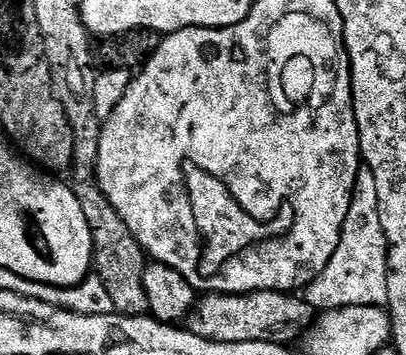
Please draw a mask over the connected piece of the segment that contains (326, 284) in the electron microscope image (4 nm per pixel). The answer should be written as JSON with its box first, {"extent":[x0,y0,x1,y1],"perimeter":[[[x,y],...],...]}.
{"extent":[305,160,387,311],"perimeter":[[[360,160],[355,194],[351,197],[349,215],[345,215],[339,246],[337,251],[333,251],[333,259],[329,259],[325,271],[321,271],[321,275],[317,275],[306,286],[305,300],[315,311],[354,305],[386,306],[387,270],[387,236],[381,227],[377,179],[373,179],[369,165]]]}

